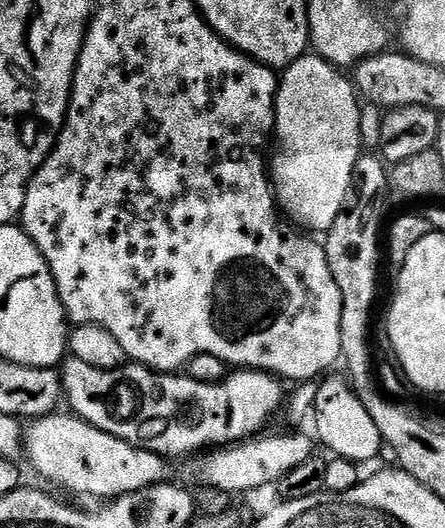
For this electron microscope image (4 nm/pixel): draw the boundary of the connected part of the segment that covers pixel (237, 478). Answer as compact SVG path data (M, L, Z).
M64 412L38 417L24 426L24 456L27 461L29 457L34 471L46 477L51 484L70 489L73 493L87 493L99 498L99 501L110 501L123 494L137 493L149 486L168 484L173 480L189 487L205 485L225 493L245 493L280 481L288 471L299 467L315 453L314 440L305 435L262 436L210 452L205 459L201 458L205 456L194 456L180 464L183 466L173 473L174 464L168 458L136 448L117 436L99 431L80 417Z

